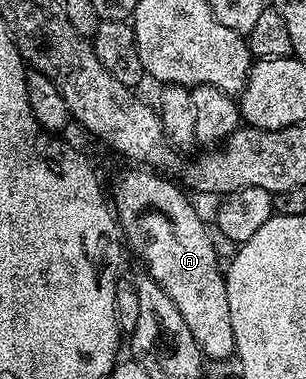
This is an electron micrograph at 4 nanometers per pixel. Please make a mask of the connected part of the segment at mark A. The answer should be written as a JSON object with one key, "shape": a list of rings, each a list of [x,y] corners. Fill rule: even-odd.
{"shape":[[[141,171],[145,173],[125,173],[117,181],[117,186],[113,189],[113,197],[111,193],[111,205],[115,210],[115,216],[117,219],[117,224],[119,226],[120,232],[123,234],[123,241],[126,246],[129,245],[133,248],[133,253],[142,261],[144,272],[151,275],[151,279],[155,279],[155,283],[159,283],[159,287],[163,287],[163,291],[167,291],[167,295],[171,295],[171,299],[175,303],[175,307],[179,307],[179,315],[183,315],[183,319],[187,323],[187,327],[191,327],[191,331],[195,335],[197,340],[197,345],[200,347],[202,354],[206,358],[209,357],[213,361],[221,361],[224,357],[232,358],[235,353],[235,335],[231,331],[231,303],[227,303],[227,287],[225,286],[225,275],[223,272],[223,265],[217,262],[217,253],[219,257],[219,249],[213,246],[214,234],[211,232],[209,234],[209,229],[207,226],[201,222],[201,217],[197,214],[197,209],[188,201],[187,198],[181,194],[180,189],[172,185],[169,181],[164,181],[164,176],[158,175],[153,171]]]}

